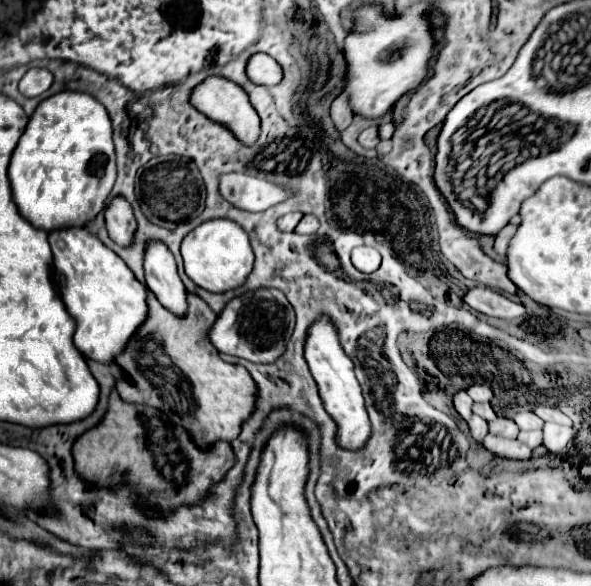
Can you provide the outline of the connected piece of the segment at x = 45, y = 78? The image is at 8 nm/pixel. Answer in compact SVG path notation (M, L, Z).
M29 69L19 81L19 91L25 97L39 97L53 83L53 73L47 69Z

